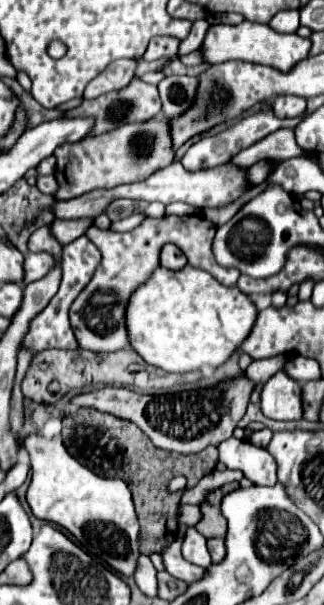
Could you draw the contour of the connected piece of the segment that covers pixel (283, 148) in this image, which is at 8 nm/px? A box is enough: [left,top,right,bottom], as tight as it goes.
[233,128,305,166]

